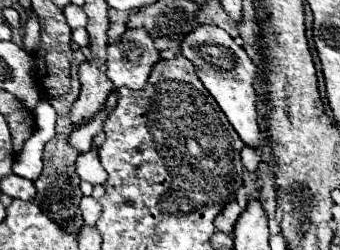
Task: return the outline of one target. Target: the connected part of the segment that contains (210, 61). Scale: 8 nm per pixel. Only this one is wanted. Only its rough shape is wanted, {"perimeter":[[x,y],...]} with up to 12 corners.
{"perimeter":[[216,25],[180,51],[240,139],[260,145],[258,67]]}

